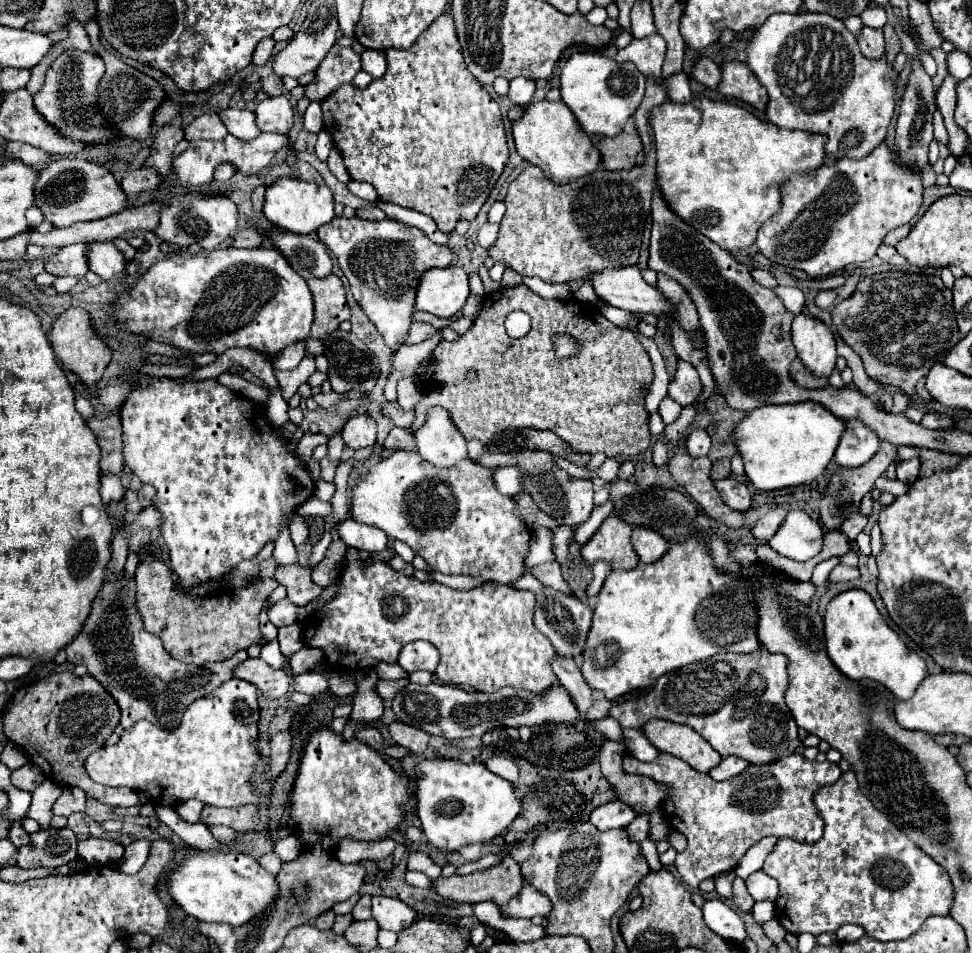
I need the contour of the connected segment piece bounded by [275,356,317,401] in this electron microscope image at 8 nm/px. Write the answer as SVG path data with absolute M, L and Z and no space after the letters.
M305 356L295 370L291 370L291 372L275 372L275 376L279 380L279 386L283 390L283 398L288 401L297 392L297 388L311 378L311 374L315 370L317 370L315 358L313 356Z

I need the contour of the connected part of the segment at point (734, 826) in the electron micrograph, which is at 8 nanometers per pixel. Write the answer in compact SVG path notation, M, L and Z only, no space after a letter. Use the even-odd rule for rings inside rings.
M663 752L655 762L641 762L625 754L623 770L673 786L673 794L665 798L663 808L667 824L687 838L687 848L683 854L677 854L675 868L693 890L697 890L701 880L733 870L749 846L765 836L815 844L823 834L823 820L813 806L813 794L821 786L835 784L841 776L837 764L807 760L801 754L763 766L749 764L739 776L723 782L715 782L709 774L697 772L681 758Z

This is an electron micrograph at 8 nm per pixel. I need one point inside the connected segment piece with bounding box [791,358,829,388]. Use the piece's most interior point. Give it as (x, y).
(801, 375)

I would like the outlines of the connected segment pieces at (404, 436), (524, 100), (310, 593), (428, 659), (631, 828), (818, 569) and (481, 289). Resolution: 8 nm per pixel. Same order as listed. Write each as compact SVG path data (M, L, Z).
M393 428L389 432L389 436L383 442L385 448L401 448L401 450L411 450L413 448L413 436L411 432L403 430L403 428Z
M513 78L509 82L509 94L507 98L511 100L511 104L515 106L527 106L531 96L535 92L535 82L533 80L525 80L525 78Z
M285 566L275 570L275 580L287 588L287 598L293 604L307 606L315 598L323 594L323 586L313 584L311 580L311 568L307 566Z
M411 642L401 648L397 664L405 672L417 672L417 670L429 670L435 672L439 664L439 652L429 642Z
M649 814L637 816L625 830L627 830L627 834L629 834L631 840L643 842L645 838L649 838Z
M831 558L831 560L819 562L819 564L815 566L815 570L813 570L813 578L811 578L811 582L813 582L815 586L825 584L825 580L827 580L829 572L831 572L831 570L833 570L837 564L839 564L839 558Z
M471 272L471 274L469 274L469 288L470 292L477 296L477 298L481 298L481 296L487 294L487 290L485 290L485 286L483 286L483 280L479 278L477 272Z

